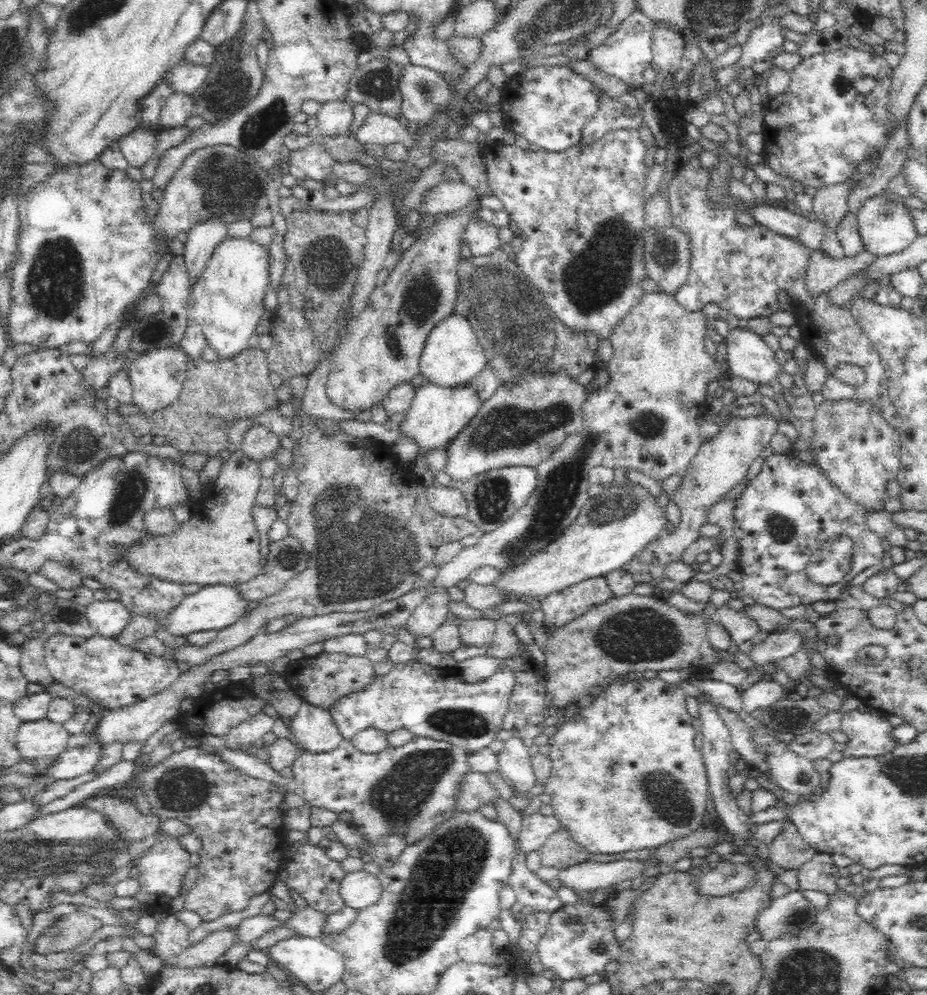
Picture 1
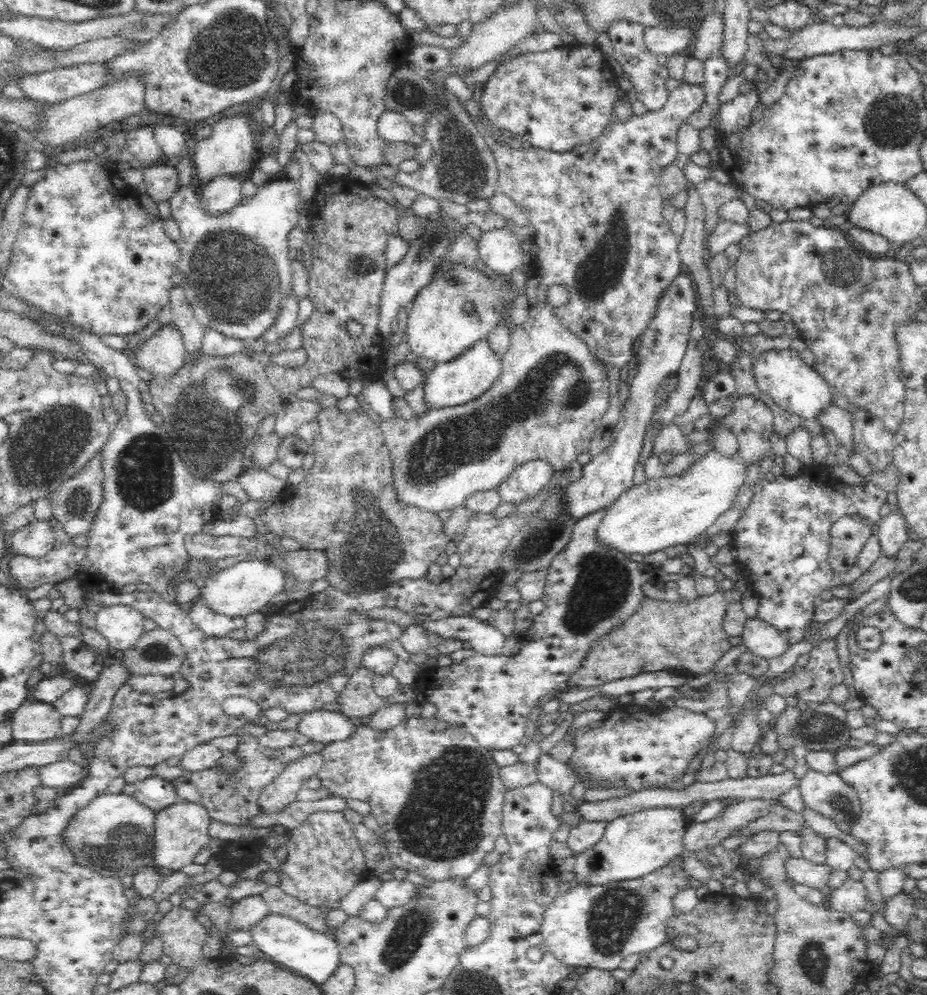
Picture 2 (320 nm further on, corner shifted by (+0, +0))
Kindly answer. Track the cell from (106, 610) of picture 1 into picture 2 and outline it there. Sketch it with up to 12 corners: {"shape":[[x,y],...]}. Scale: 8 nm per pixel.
{"shape":[[113,604],[96,613],[96,628],[113,653],[144,634],[135,608]]}

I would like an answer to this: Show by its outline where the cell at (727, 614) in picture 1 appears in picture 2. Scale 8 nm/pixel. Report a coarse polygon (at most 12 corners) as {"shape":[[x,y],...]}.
{"shape":[[758,617],[744,622],[748,651],[766,660],[790,647],[774,626]]}

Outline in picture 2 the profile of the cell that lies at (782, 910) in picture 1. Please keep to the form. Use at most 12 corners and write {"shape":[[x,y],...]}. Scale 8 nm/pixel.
{"shape":[[847,878],[832,889],[823,906],[854,913],[869,902],[860,881]]}

